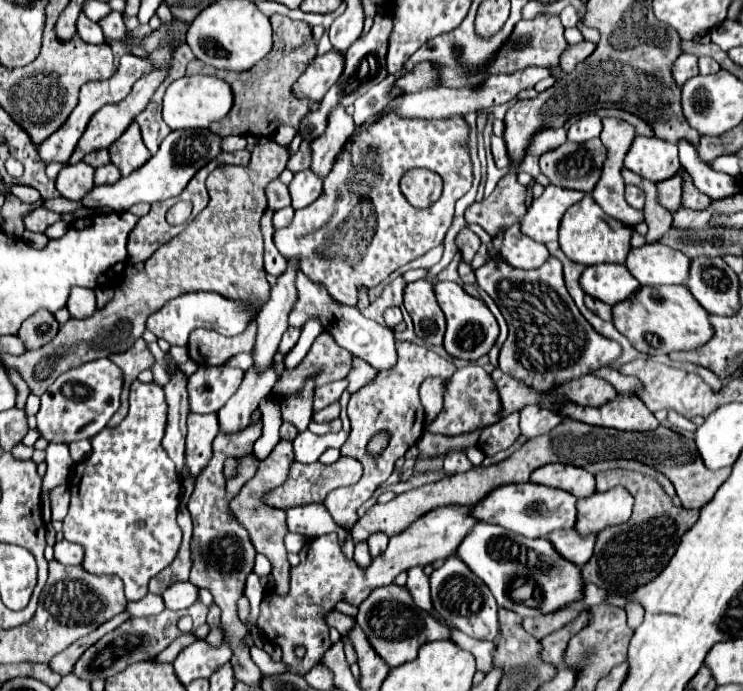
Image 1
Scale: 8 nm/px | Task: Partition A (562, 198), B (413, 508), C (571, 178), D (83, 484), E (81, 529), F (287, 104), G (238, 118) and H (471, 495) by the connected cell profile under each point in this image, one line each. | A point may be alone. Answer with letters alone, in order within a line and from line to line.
A
B H
C
D E
F G

